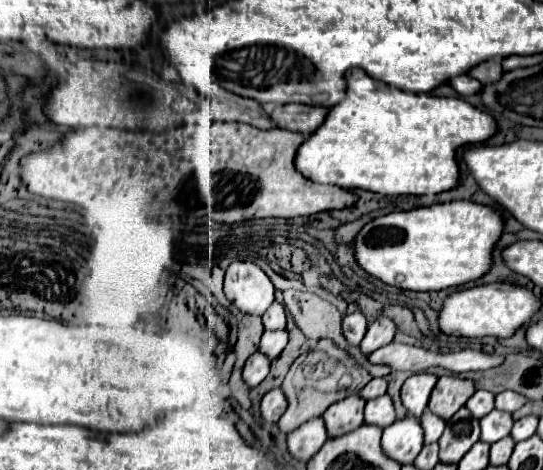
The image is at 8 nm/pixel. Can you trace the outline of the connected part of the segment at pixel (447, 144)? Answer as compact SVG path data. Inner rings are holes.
M361 69L347 71L345 83L345 97L329 109L325 121L313 133L309 133L295 153L295 169L303 177L317 183L337 185L343 189L365 189L381 195L427 195L449 191L459 181L455 151L461 145L489 139L497 129L491 115L475 109L463 99L405 93L369 79L369 75Z

